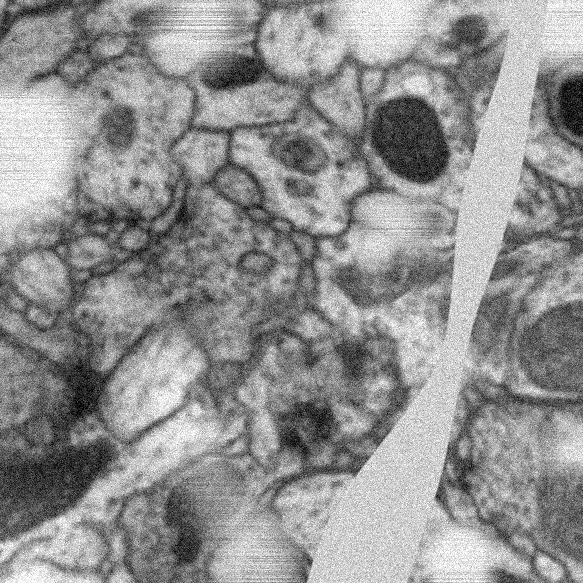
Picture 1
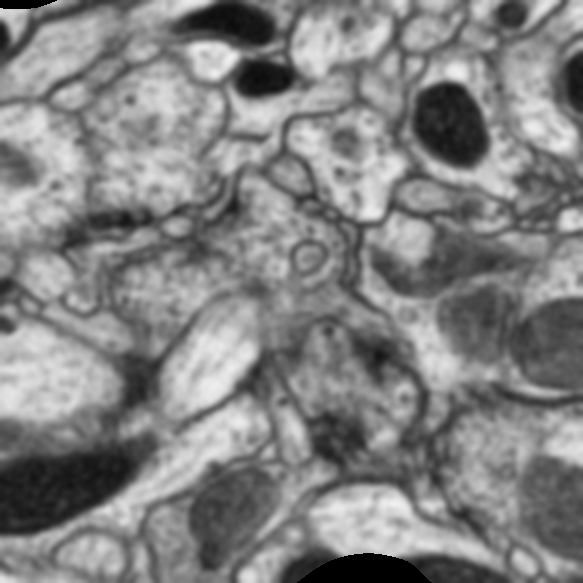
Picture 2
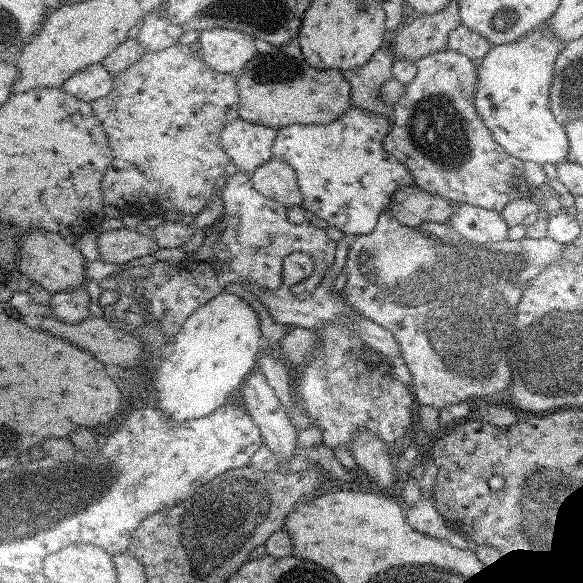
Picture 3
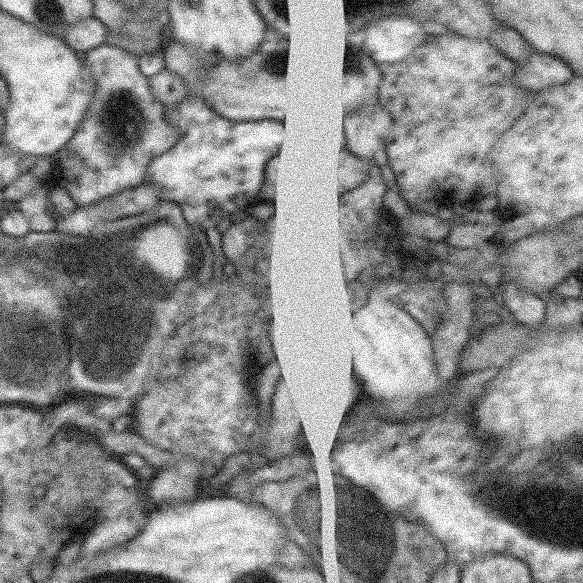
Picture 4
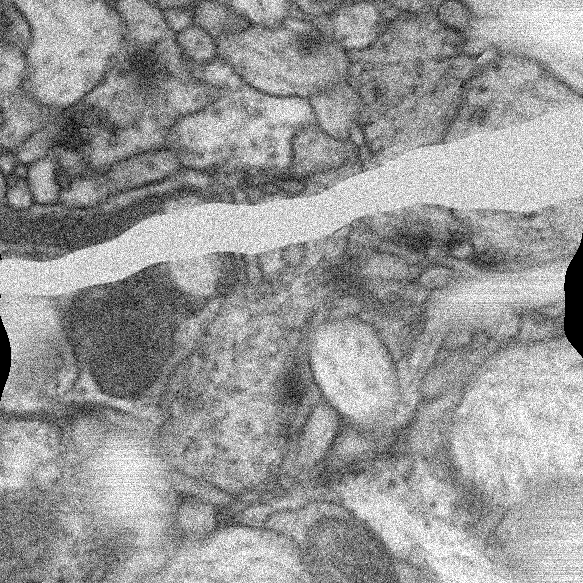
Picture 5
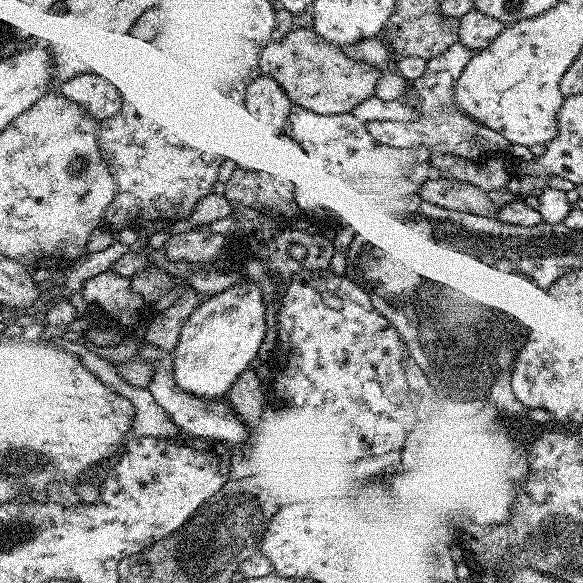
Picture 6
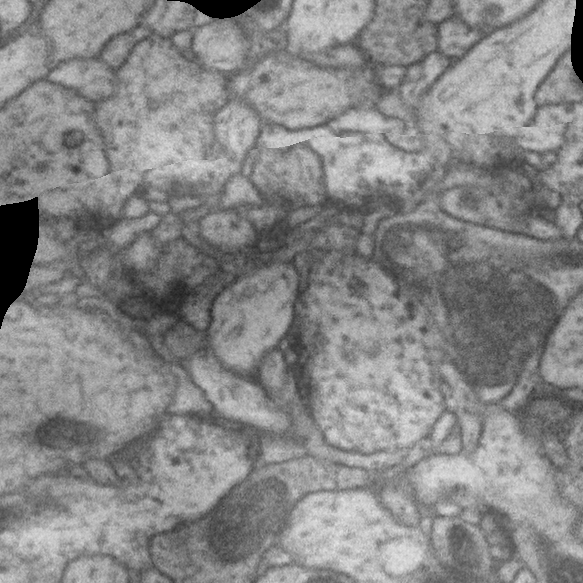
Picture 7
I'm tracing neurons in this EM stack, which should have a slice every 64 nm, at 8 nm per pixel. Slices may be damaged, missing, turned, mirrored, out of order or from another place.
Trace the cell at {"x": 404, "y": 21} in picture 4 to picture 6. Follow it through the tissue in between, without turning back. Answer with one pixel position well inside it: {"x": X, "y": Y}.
{"x": 253, "y": 15}

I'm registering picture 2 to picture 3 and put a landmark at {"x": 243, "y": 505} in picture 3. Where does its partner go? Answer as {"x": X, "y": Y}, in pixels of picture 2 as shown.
{"x": 254, "y": 496}

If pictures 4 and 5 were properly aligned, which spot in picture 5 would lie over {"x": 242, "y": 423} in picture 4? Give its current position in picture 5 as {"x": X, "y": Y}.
{"x": 266, "y": 452}

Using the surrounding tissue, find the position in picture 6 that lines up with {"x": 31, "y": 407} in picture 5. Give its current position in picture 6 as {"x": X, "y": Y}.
{"x": 554, "y": 419}

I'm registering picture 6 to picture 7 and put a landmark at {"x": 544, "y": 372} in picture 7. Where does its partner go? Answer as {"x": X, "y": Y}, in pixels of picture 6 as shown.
{"x": 515, "y": 390}

